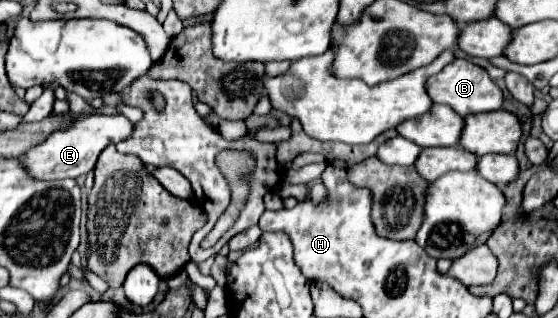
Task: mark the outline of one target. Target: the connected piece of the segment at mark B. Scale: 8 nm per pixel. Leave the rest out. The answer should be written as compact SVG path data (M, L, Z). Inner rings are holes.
M457 58L455 62L447 64L439 74L429 76L425 88L433 102L451 106L459 116L491 112L491 110L499 110L503 106L503 94L501 94L499 86L489 78L489 74L483 68L471 64L469 60L463 60L463 58Z

